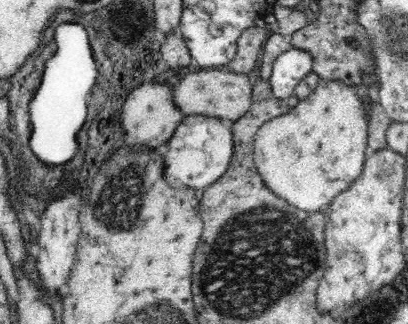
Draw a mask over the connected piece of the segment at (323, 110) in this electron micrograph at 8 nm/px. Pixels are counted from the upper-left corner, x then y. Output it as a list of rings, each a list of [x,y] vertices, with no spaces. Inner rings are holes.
[[[320,78],[317,88],[279,117],[264,123],[255,135],[254,162],[264,184],[277,197],[307,212],[324,211],[335,196],[345,191],[363,171],[369,124],[357,92],[339,80]]]

